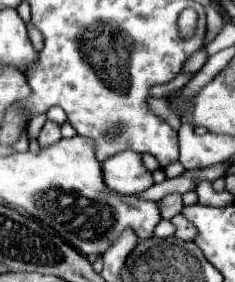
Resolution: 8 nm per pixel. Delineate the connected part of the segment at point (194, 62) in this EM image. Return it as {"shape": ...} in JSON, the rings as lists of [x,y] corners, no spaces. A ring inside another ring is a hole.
{"shape":[[[206,49],[197,51],[197,54],[193,54],[193,56],[187,60],[183,72],[197,72],[197,70],[201,70],[201,66],[205,64],[207,58]]]}

